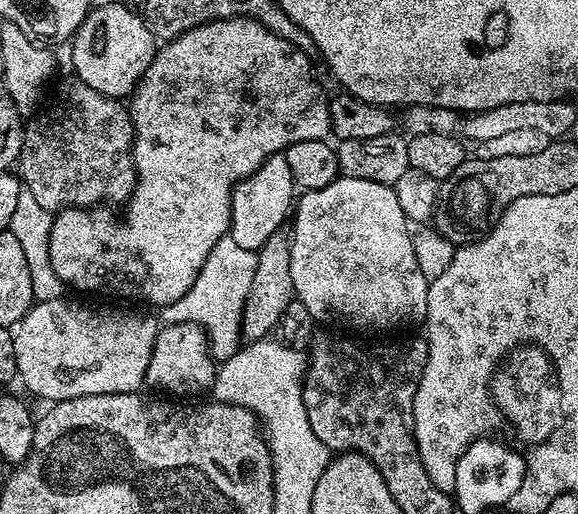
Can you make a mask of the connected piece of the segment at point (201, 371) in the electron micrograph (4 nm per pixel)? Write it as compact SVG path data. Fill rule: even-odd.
M166 324L159 329L151 354L145 385L152 390L186 398L215 385L217 365L209 348L209 337L198 324Z

